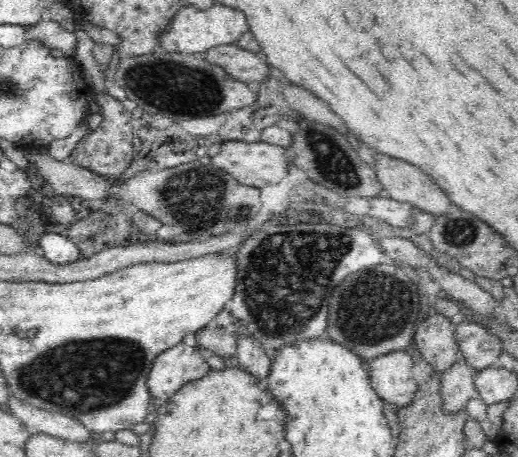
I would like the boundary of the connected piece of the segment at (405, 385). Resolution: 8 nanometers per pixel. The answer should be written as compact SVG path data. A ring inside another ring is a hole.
M406 350L393 351L365 362L371 387L385 403L397 409L411 404L418 389L417 381L413 379L414 362Z

